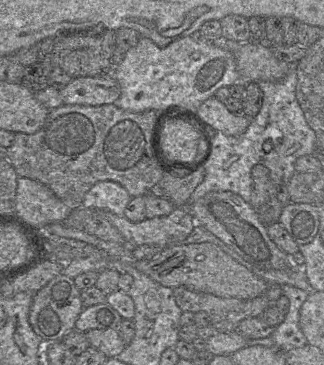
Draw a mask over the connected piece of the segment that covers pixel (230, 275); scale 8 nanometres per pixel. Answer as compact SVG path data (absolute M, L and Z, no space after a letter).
M213 243L176 244L162 248L157 257L152 260L135 260L133 266L148 275L159 284L169 288L180 286L188 290L210 293L218 297L237 299L254 299L265 295L268 285L264 280L254 275Z

